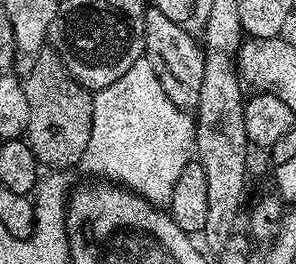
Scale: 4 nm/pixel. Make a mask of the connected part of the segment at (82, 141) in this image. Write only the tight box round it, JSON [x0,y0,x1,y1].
[23,49,92,168]

